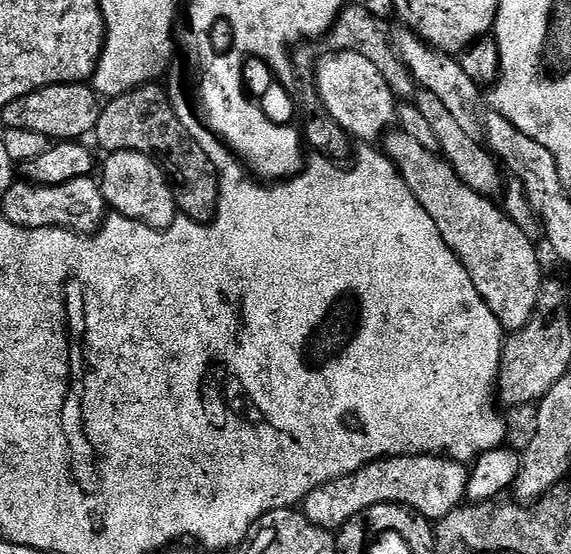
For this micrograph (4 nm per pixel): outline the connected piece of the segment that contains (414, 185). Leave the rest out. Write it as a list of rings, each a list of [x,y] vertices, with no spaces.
[[[392,130],[387,133],[383,139],[384,152],[389,156],[387,159],[394,165],[395,171],[399,172],[400,178],[406,182],[408,192],[412,199],[416,200],[430,214],[430,222],[438,226],[438,234],[442,234],[442,242],[450,246],[452,253],[459,258],[466,274],[470,274],[470,282],[474,282],[474,290],[486,302],[490,314],[498,318],[501,328],[505,333],[511,334],[522,330],[526,322],[536,312],[536,299],[538,290],[542,283],[540,276],[540,260],[536,257],[536,248],[533,237],[526,235],[513,220],[508,217],[508,213],[495,199],[478,194],[458,178],[458,174],[452,169],[451,164],[441,155],[426,150],[418,138],[406,134],[402,130]]]

